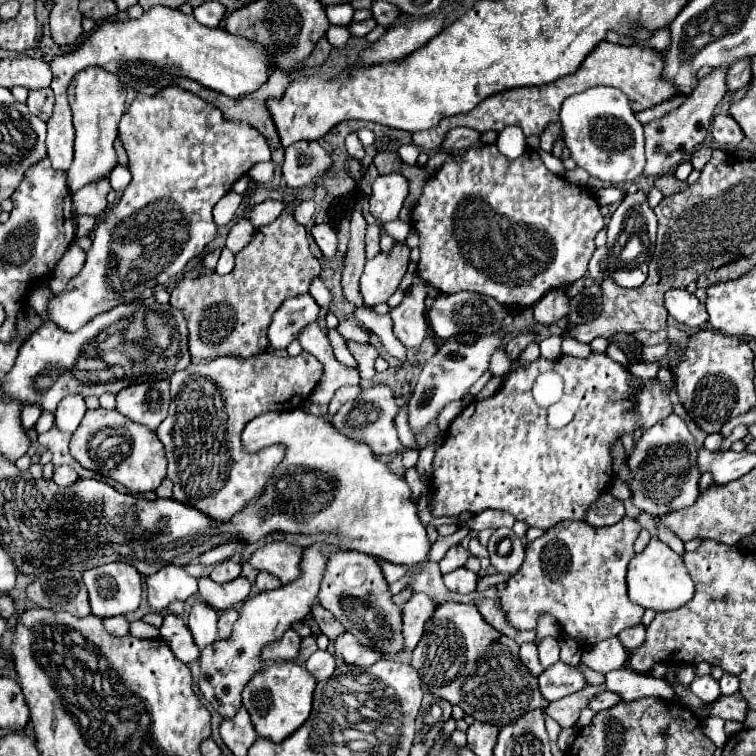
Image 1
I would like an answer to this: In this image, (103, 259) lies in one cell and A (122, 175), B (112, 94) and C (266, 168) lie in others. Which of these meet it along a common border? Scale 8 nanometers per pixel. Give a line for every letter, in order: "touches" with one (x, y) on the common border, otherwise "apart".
A: touches (128, 182)
B: touches (118, 124)
C: touches (258, 163)

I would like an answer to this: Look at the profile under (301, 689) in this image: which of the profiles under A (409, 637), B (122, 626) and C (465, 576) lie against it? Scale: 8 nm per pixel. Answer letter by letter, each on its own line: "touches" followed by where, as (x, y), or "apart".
A: apart
B: apart
C: apart

